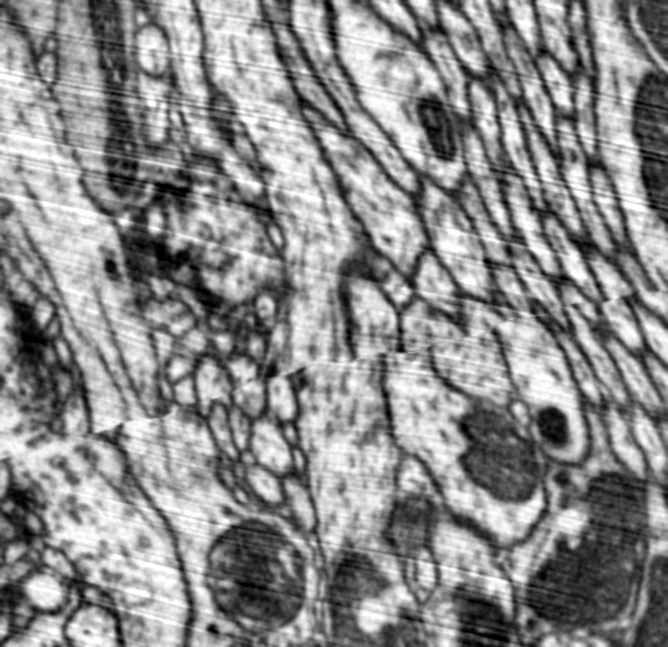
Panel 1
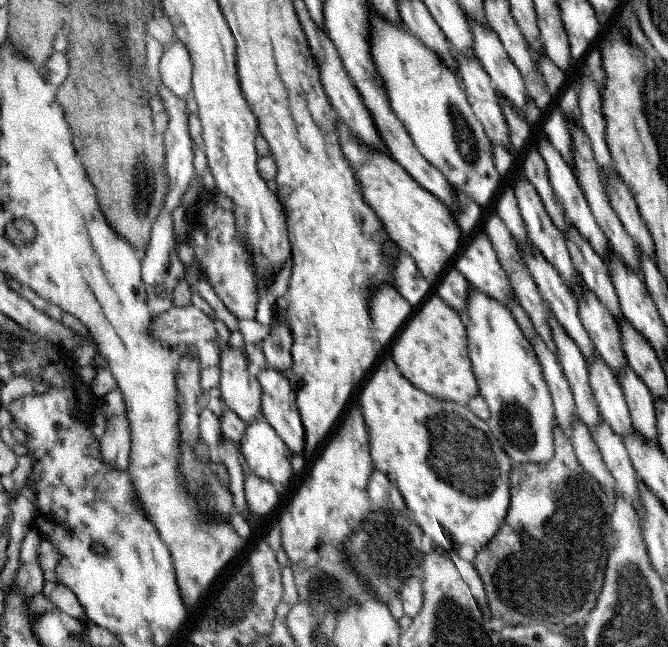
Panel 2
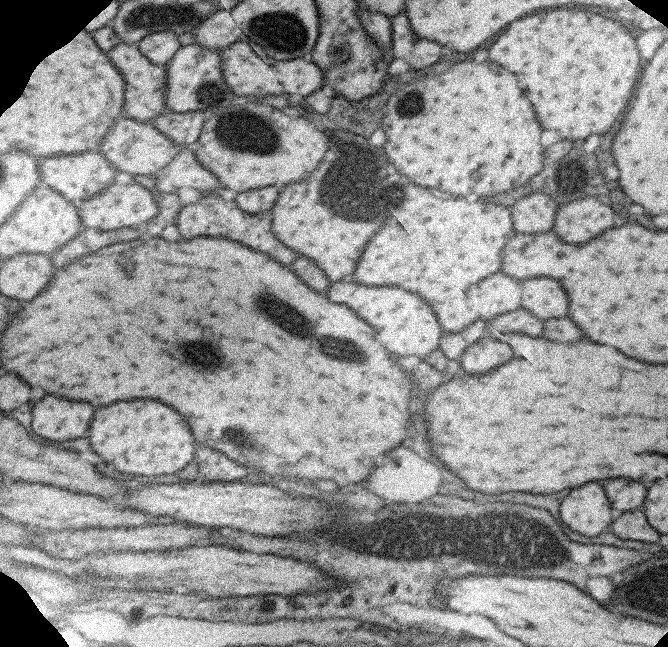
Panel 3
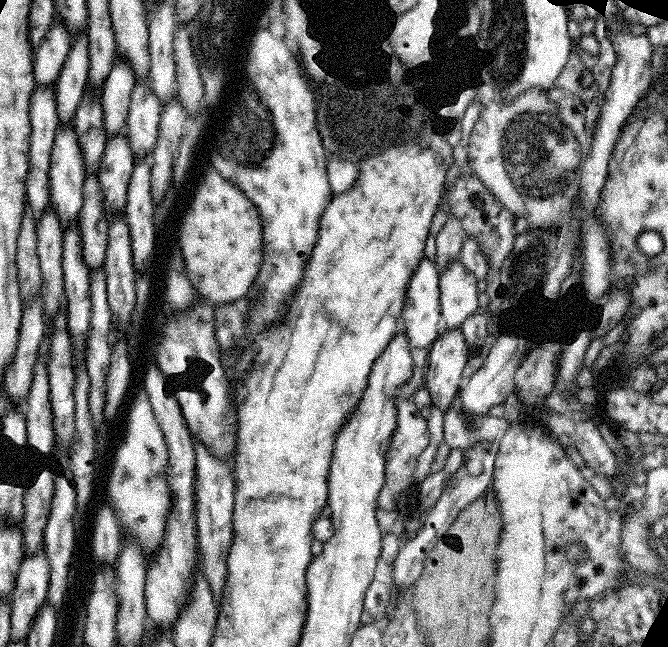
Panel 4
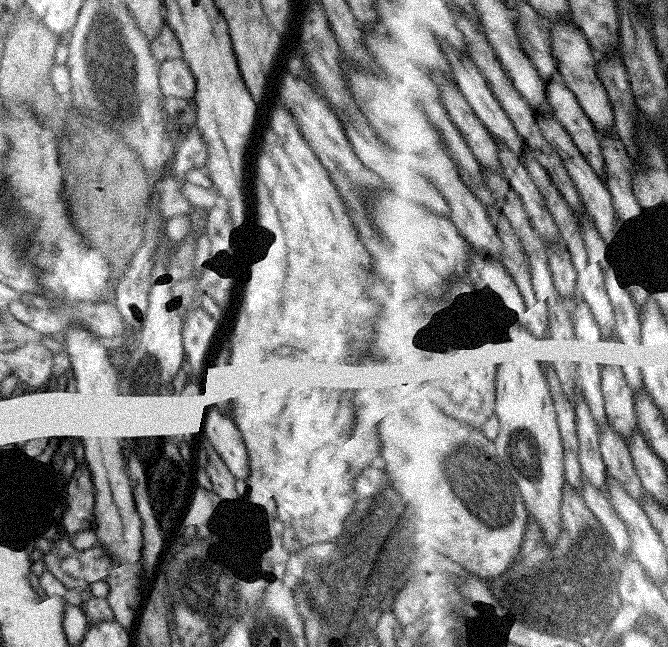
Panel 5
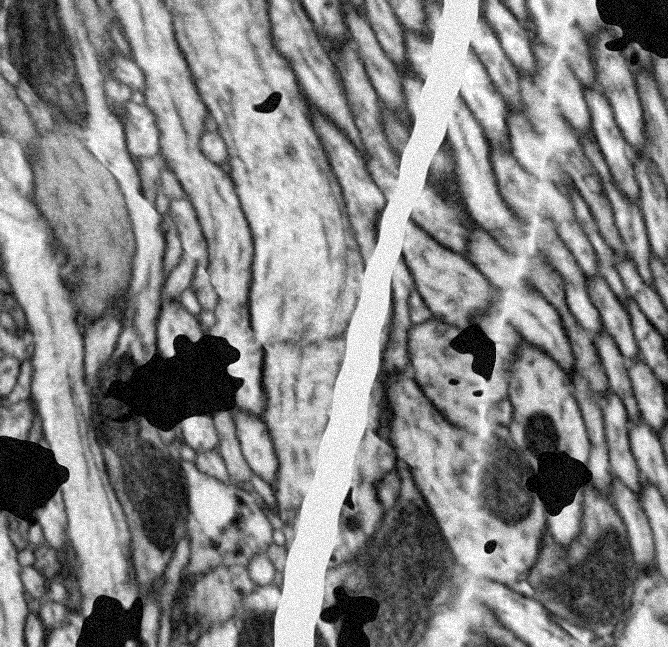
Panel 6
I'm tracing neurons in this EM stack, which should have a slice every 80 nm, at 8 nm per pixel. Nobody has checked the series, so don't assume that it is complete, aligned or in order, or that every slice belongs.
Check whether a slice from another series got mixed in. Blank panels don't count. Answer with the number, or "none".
3

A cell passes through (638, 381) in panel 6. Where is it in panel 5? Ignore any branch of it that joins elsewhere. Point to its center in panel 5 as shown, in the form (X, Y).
(619, 403)

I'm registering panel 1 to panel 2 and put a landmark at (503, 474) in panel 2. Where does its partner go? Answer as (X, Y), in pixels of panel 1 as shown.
(541, 479)

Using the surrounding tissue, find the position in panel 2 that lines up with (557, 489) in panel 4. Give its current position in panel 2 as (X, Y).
(64, 280)

